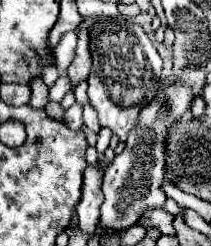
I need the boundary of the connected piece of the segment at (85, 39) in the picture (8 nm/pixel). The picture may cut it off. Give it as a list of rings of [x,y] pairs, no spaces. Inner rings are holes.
[[[79,30],[79,44],[77,44],[77,54],[75,60],[71,62],[67,74],[73,84],[77,84],[81,78],[89,76],[91,70],[91,52],[89,52],[89,30]]]

